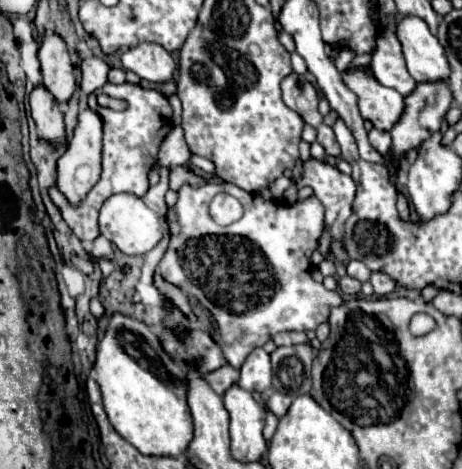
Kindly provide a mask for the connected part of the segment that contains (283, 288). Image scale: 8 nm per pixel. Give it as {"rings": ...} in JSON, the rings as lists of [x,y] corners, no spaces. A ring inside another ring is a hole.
{"rings":[[[205,183],[197,189],[183,185],[177,195],[179,195],[177,205],[167,213],[167,221],[171,227],[171,241],[165,257],[159,263],[159,273],[163,275],[163,279],[177,285],[187,295],[197,297],[199,303],[211,311],[211,315],[219,325],[221,349],[229,365],[239,369],[245,357],[253,349],[263,347],[265,341],[269,341],[273,335],[281,331],[317,329],[319,323],[325,323],[329,319],[329,311],[343,303],[337,291],[327,291],[323,283],[313,281],[309,273],[311,255],[317,249],[319,237],[325,227],[323,225],[325,209],[321,201],[317,201],[317,197],[307,197],[295,203],[267,201],[257,193],[239,189],[233,183],[219,183],[219,185]],[[219,191],[231,193],[245,207],[243,217],[227,227],[213,223],[209,215],[209,203]]]}

